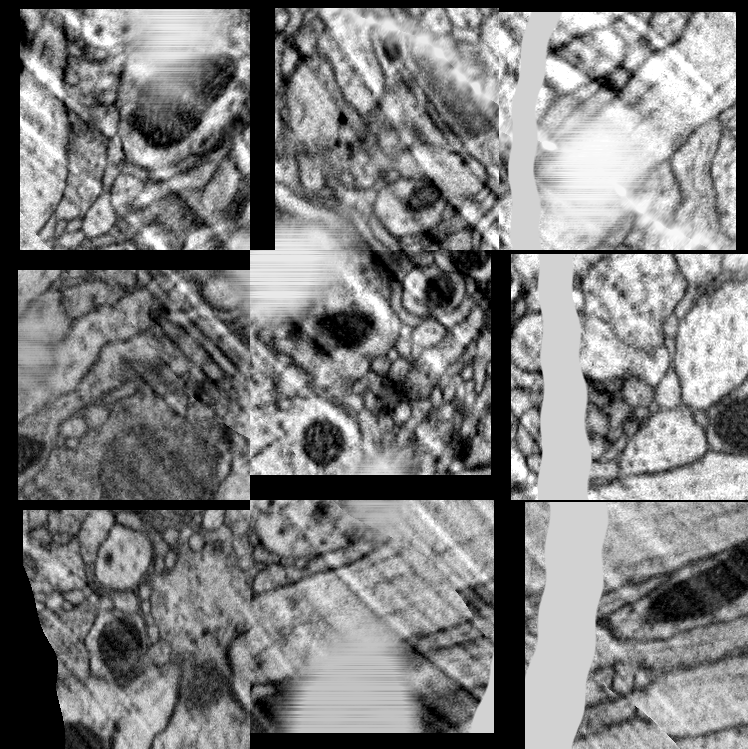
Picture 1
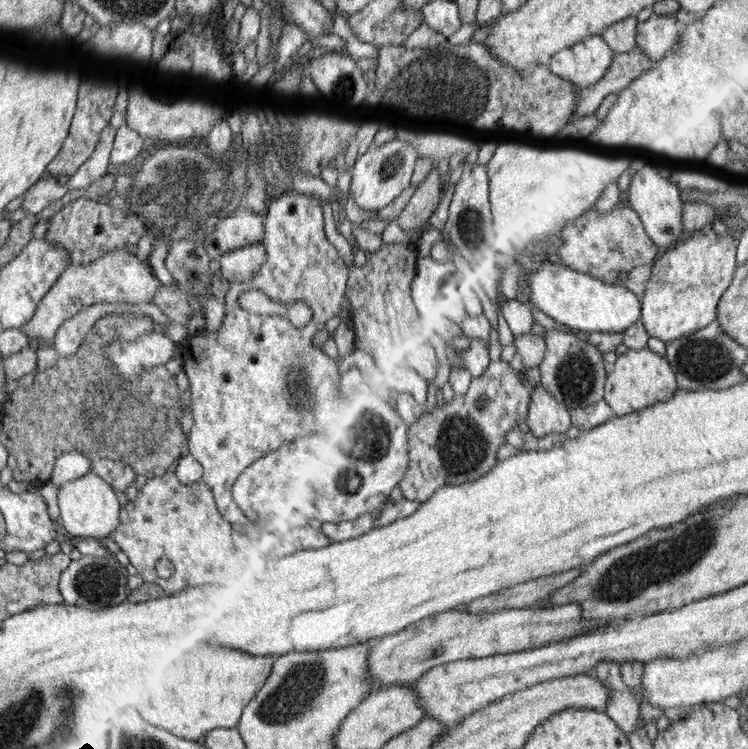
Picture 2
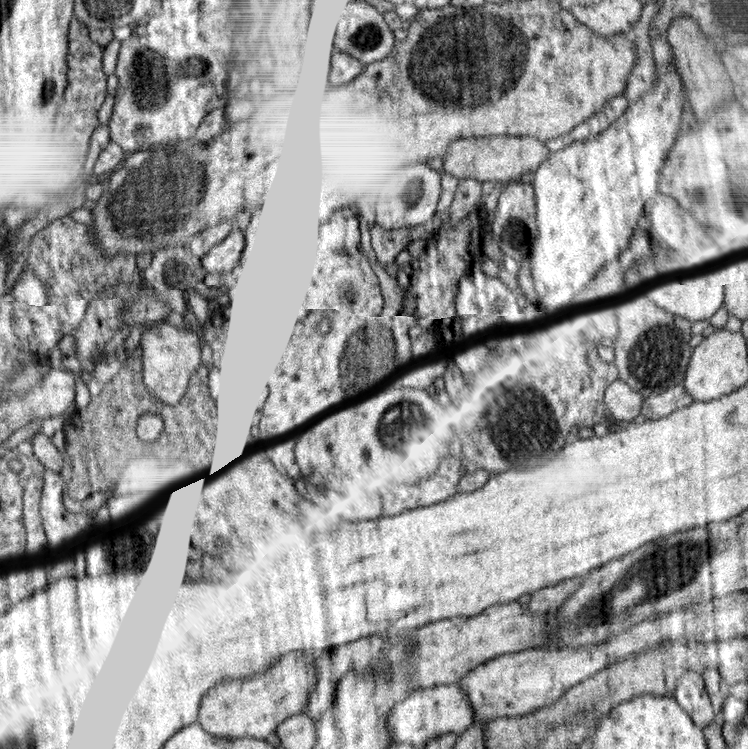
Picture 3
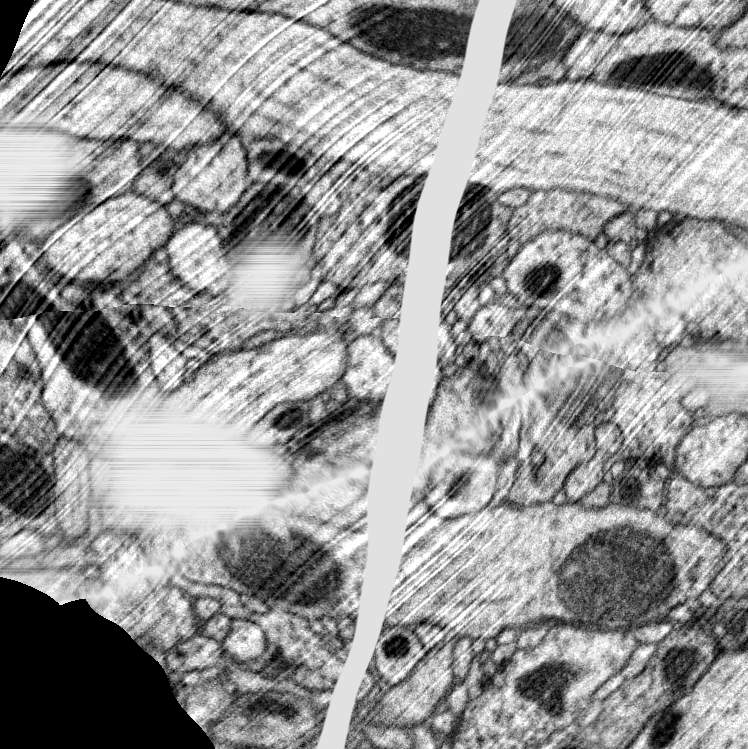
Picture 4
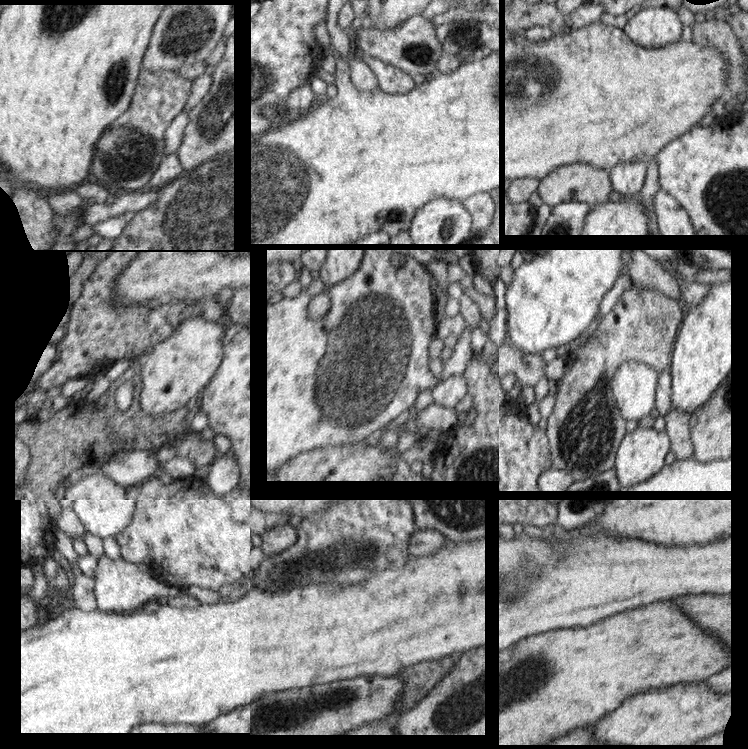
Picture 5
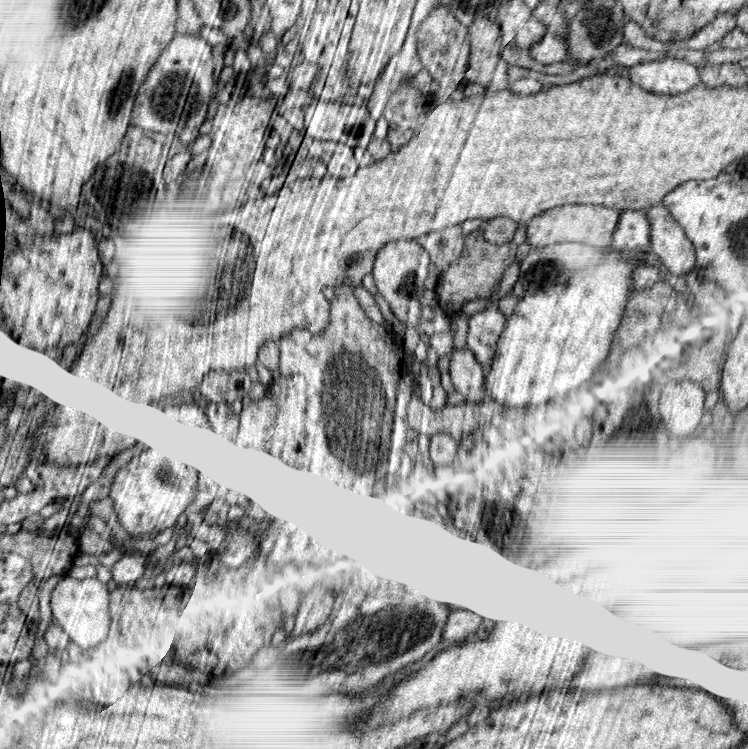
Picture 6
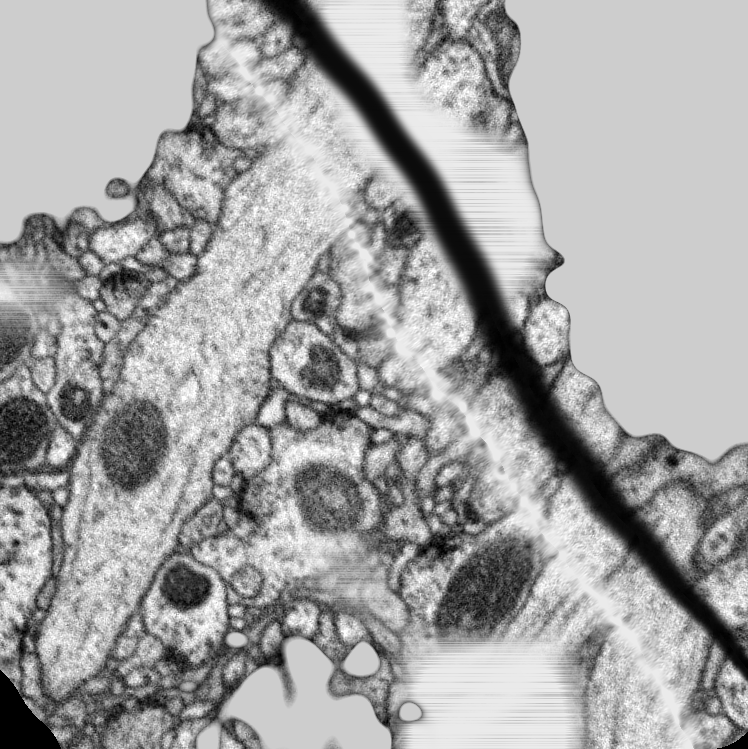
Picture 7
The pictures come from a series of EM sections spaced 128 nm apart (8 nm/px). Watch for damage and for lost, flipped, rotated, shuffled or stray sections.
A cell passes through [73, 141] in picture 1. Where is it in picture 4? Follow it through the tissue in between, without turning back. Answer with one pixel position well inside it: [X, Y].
[680, 658]

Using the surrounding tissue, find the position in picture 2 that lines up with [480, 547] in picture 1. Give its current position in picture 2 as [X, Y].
[538, 532]

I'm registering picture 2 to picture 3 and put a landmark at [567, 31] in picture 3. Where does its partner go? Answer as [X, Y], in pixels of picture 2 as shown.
[539, 68]

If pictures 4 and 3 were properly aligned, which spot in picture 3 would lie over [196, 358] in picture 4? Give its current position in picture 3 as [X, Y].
[646, 233]

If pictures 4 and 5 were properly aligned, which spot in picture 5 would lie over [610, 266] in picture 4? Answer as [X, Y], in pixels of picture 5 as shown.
[267, 513]

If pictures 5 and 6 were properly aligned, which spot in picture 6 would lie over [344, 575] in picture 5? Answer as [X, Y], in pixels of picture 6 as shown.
[360, 665]

